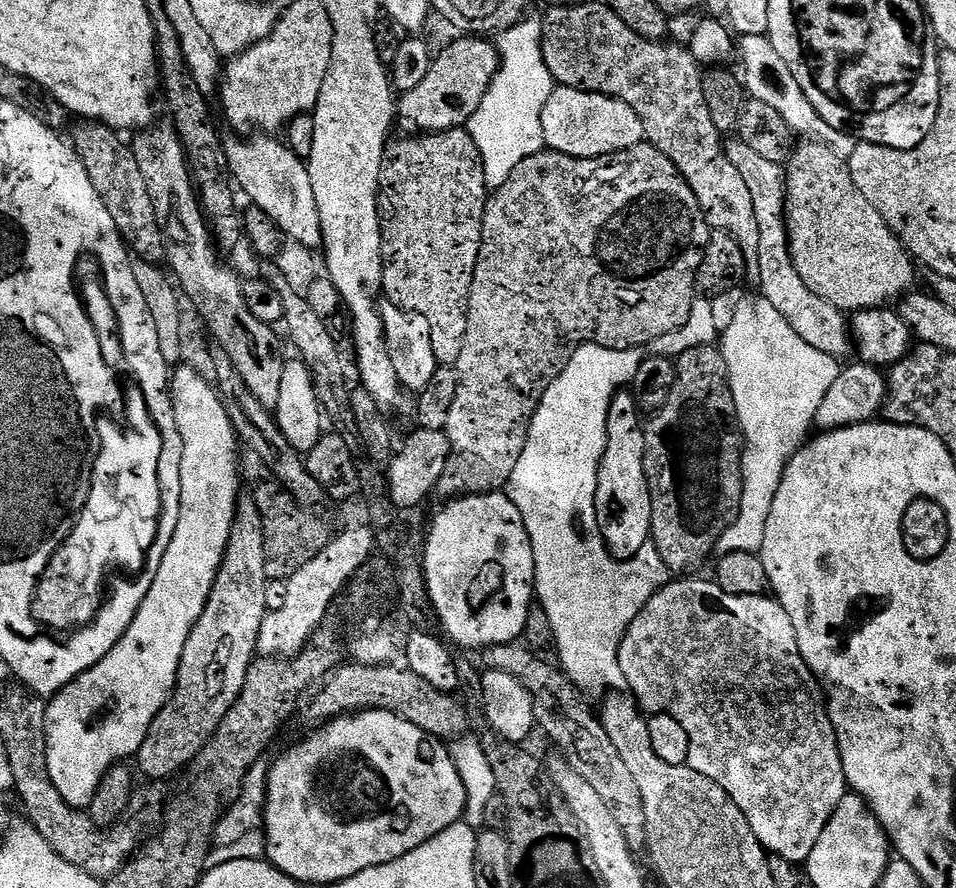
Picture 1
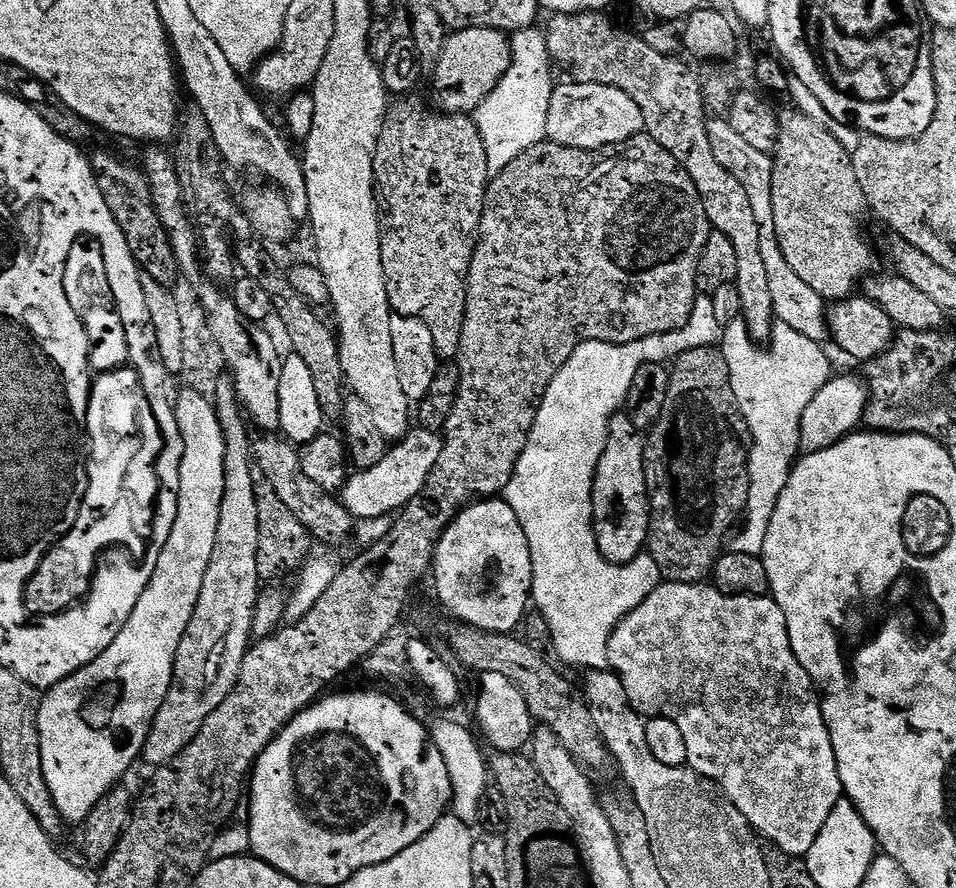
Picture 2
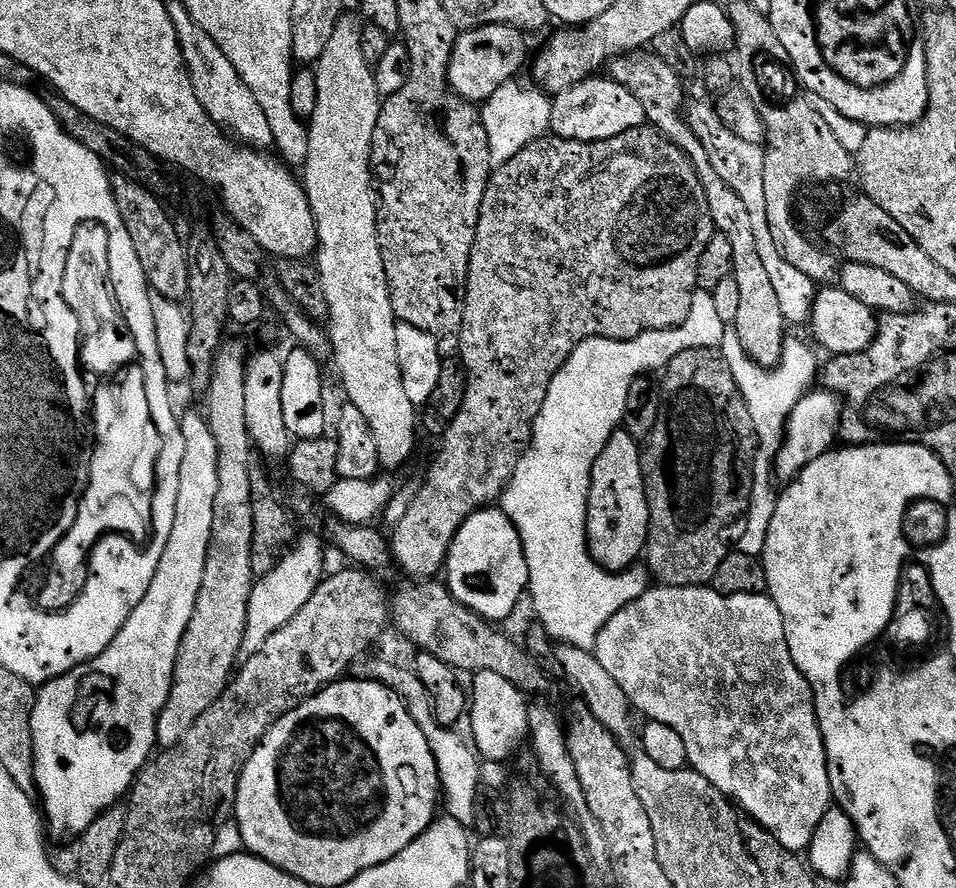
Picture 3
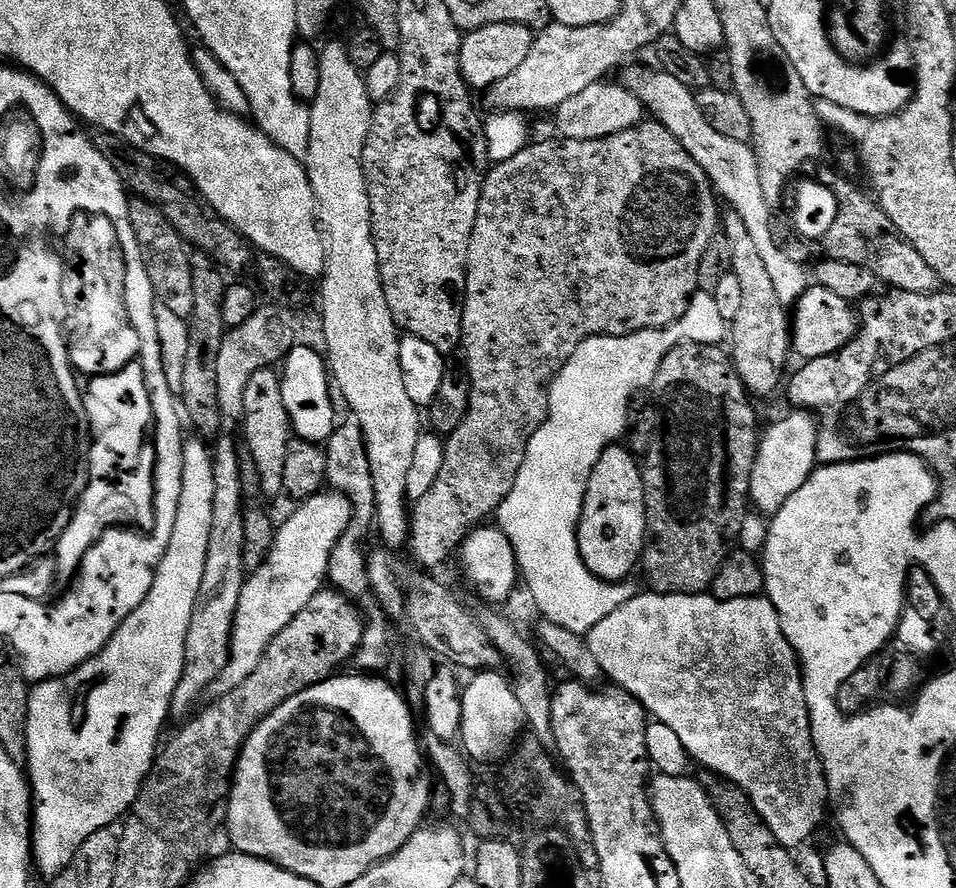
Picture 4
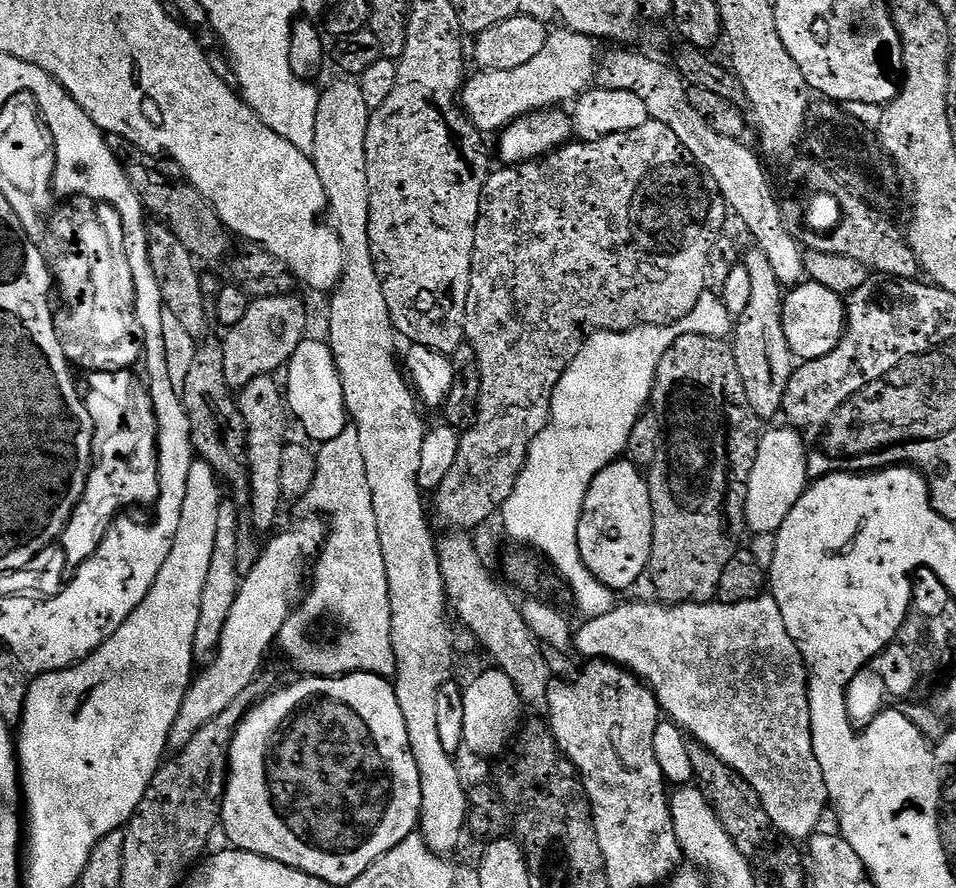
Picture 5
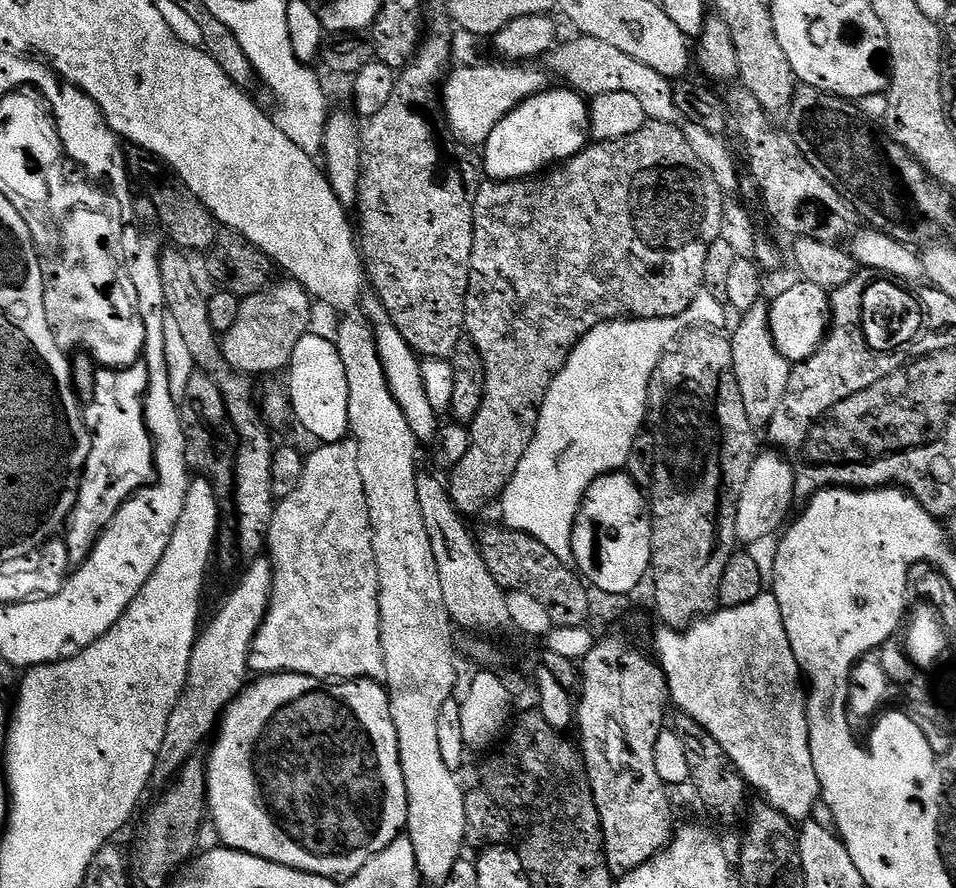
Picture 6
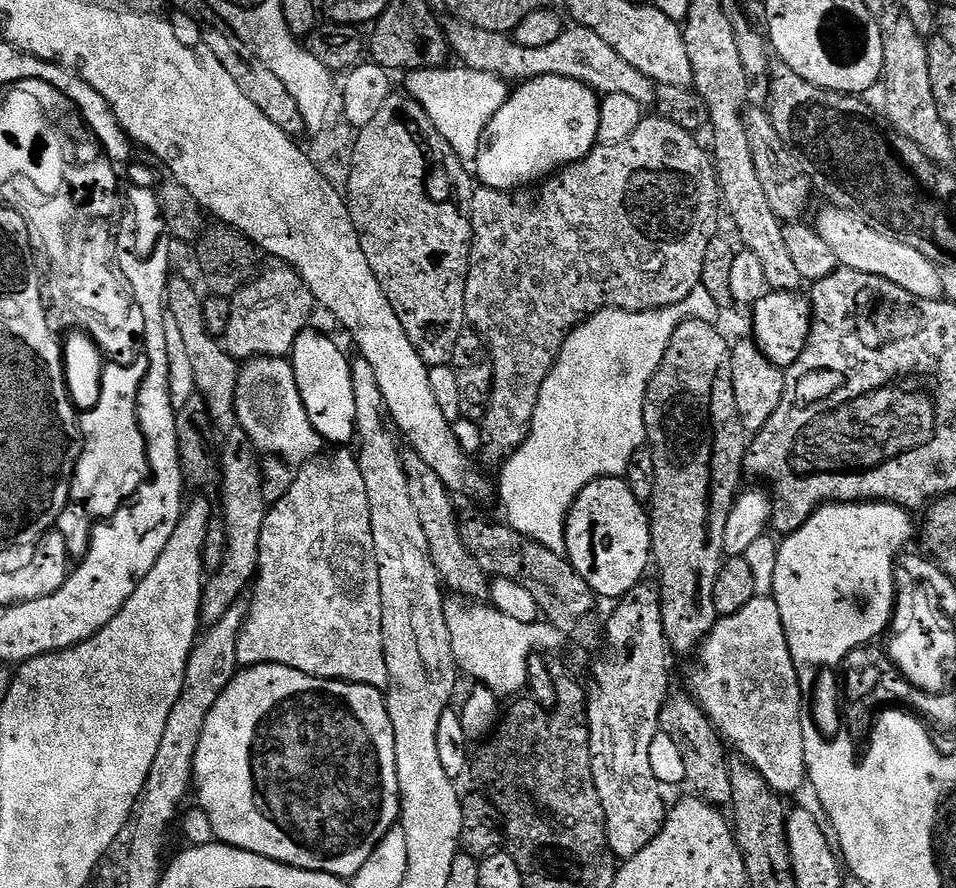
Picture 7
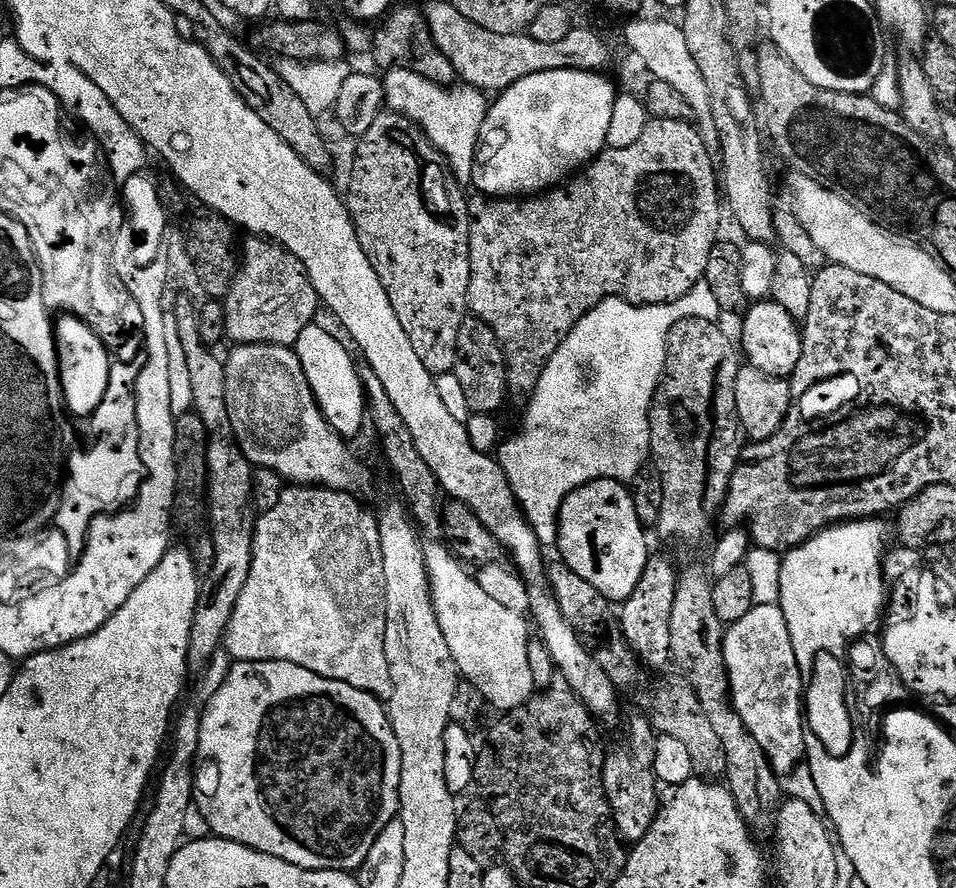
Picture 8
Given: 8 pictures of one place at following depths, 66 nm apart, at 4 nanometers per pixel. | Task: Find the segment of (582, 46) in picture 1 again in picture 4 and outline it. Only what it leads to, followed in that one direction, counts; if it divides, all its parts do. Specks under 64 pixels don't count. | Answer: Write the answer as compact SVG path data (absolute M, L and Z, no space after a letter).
M728 210L723 213L722 236L732 247L732 273L742 282L742 307L738 318L730 322L732 363L736 365L749 393L761 392L768 396L786 380L784 371L788 368L788 352L790 356L790 312L779 300L778 293L774 290L774 281L766 270L766 262L762 259L754 238L750 238L746 222L742 222L736 211Z

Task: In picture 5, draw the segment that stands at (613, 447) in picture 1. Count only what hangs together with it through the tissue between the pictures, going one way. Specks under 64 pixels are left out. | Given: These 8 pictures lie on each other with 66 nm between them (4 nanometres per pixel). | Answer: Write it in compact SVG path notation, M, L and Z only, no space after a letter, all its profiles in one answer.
M627 458L615 460L606 466L591 482L584 494L584 505L580 511L576 542L582 562L607 588L617 594L623 594L632 588L648 571L650 550L654 538L654 510L650 506L650 490L645 473Z

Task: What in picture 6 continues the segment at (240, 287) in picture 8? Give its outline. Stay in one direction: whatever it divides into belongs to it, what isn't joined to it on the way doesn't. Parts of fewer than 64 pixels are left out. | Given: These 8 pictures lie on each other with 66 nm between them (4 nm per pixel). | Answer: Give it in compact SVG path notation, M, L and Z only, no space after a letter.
M277 279L260 292L241 299L234 326L230 326L230 330L222 336L223 363L233 372L253 378L252 376L260 376L263 372L287 369L292 362L294 346L298 346L302 337L309 335L308 323L312 320L313 297L296 280L283 279Z

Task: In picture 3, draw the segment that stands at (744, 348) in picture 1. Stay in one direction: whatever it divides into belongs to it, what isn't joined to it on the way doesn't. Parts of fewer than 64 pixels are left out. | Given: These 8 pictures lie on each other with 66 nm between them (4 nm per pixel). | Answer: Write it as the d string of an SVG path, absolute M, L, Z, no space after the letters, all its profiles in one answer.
M736 335L728 336L726 359L732 367L734 382L738 382L738 390L750 410L750 422L754 422L758 441L756 459L752 462L752 497L748 503L746 519L743 521L744 533L741 534L740 544L738 544L739 551L751 556L763 557L766 534L774 518L778 488L772 485L772 476L774 480L774 465L777 463L780 448L784 445L788 419L792 416L794 406L798 406L798 402L815 385L812 383L815 380L817 383L818 380L818 364L816 368L816 356L812 353L813 345L808 344L803 344L800 340L792 340L792 338L785 339L779 364L775 368L762 368L746 355L742 342L738 342Z

